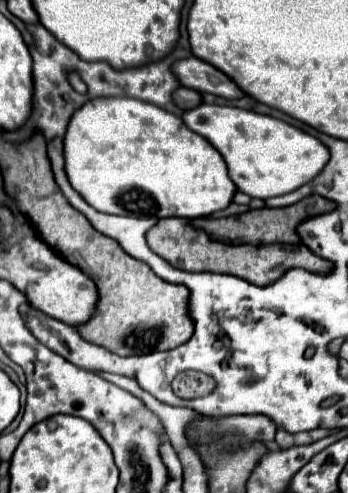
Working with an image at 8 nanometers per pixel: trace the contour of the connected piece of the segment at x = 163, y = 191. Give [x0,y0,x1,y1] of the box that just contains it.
[64,97,236,219]

